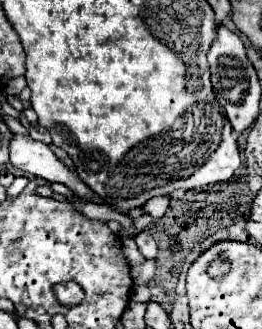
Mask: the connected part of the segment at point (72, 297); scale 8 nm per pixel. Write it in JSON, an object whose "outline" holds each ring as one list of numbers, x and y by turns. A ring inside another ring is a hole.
{"outline":[[68,281,68,283,60,283,60,285,56,285,54,287,54,293,56,293,56,297,58,297,58,301,62,303,62,305,68,305,68,307,72,307,72,305,78,305,80,301,82,301,82,287,78,285,78,283,74,283,74,281]]}

